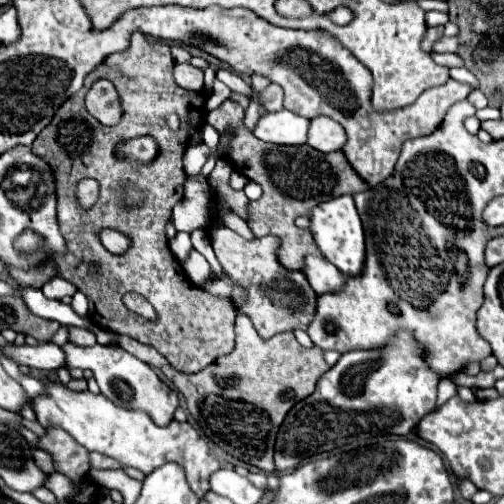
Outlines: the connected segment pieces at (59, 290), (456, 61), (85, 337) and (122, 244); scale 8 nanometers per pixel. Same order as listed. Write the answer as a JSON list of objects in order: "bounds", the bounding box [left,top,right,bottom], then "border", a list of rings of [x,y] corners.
[{"bounds":[43,276,77,300],"border":[[[55,276],[53,280],[49,280],[43,286],[43,294],[47,298],[51,298],[51,300],[61,300],[65,296],[73,296],[75,292],[77,292],[77,288],[71,282],[67,282],[65,278],[61,278],[61,276]]]},{"bounds":[431,52,463,68],"border":[[[431,52],[431,58],[433,58],[437,64],[447,66],[447,68],[463,66],[463,60],[461,60],[457,54],[437,54],[437,52]]]},{"bounds":[69,326,97,347],"border":[[[69,326],[69,342],[77,344],[77,346],[90,347],[97,343],[96,337],[89,330],[83,328]]]},{"bounds":[99,228,131,256],"border":[[[103,228],[99,236],[103,236],[103,246],[107,248],[111,254],[117,254],[117,256],[125,254],[125,250],[131,246],[129,238],[113,228]]]}]

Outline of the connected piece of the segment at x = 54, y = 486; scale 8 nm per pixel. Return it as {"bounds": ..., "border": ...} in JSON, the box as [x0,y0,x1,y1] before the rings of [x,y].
{"bounds":[45,472,75,500],"border":[[[53,472],[53,474],[49,474],[47,480],[45,480],[45,488],[49,488],[49,490],[55,494],[55,498],[63,500],[63,498],[71,496],[71,492],[73,492],[75,486],[73,486],[73,482],[71,482],[67,476],[63,476],[63,474],[59,474],[59,472]]]}

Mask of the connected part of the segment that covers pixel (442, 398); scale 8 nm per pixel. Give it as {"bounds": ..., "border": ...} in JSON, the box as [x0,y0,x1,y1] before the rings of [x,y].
{"bounds":[435,378,457,410],"border":[[[447,378],[447,380],[441,380],[441,384],[439,384],[439,398],[437,398],[437,404],[435,404],[435,410],[443,404],[443,402],[447,402],[453,394],[457,394],[457,386],[451,382],[451,378]]]}

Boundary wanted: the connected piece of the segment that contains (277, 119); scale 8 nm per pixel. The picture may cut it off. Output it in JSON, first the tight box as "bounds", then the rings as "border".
{"bounds":[253,110,309,146],"border":[[[279,110],[279,112],[263,114],[257,120],[253,134],[255,134],[255,138],[259,138],[263,142],[299,146],[299,144],[307,142],[307,130],[309,130],[307,118],[297,116],[289,110]]]}

